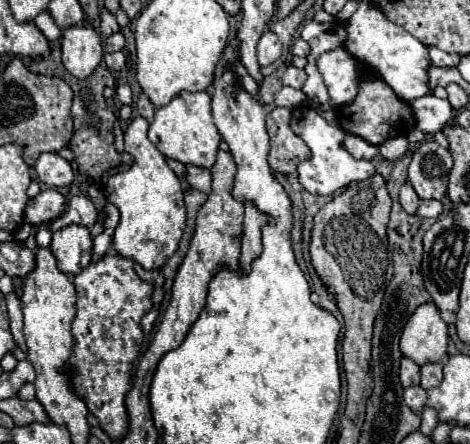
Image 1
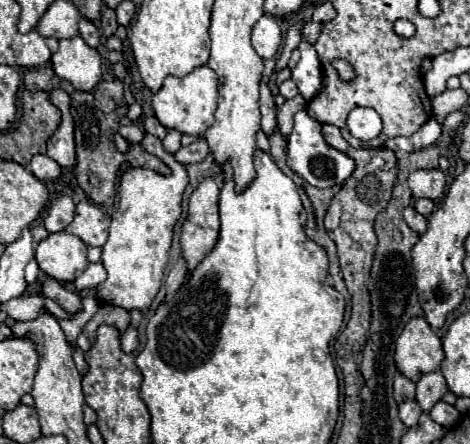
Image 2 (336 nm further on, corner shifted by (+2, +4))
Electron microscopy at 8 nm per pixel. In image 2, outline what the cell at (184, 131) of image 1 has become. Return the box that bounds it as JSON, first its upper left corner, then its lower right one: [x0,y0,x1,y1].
[152,66,218,136]

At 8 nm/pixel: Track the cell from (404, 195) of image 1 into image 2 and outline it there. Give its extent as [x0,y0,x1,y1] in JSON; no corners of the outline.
[404,206,426,234]

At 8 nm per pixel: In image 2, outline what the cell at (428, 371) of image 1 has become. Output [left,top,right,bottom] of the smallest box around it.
[416,370,448,412]

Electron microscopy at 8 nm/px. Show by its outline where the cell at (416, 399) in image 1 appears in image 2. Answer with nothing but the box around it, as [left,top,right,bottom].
[400,400,422,428]

